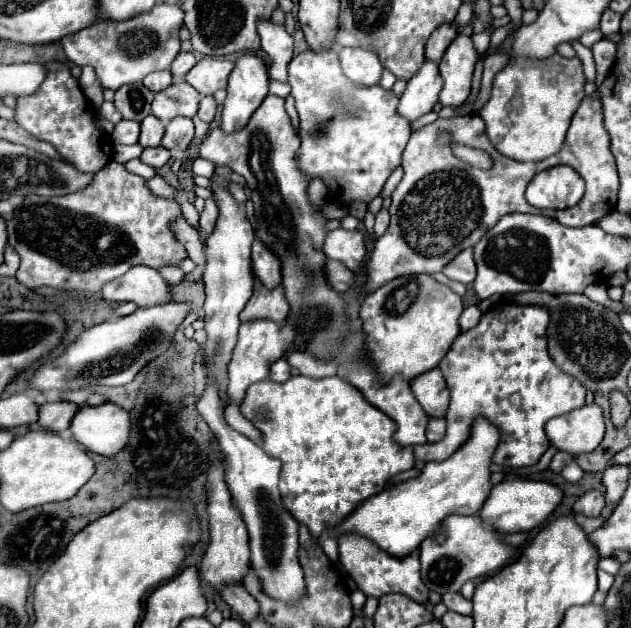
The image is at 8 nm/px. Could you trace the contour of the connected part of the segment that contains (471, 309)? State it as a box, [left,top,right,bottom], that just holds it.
[459,305,481,333]

